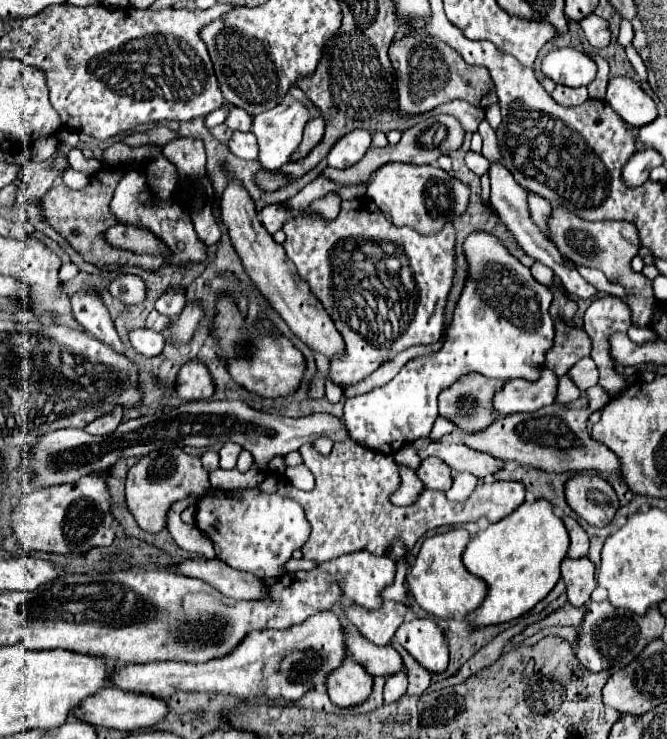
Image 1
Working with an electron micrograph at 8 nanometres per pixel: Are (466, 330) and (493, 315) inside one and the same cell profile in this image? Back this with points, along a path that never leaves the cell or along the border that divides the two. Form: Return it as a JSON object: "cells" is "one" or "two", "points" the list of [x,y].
{"cells":"one","points":[[479,329]]}

